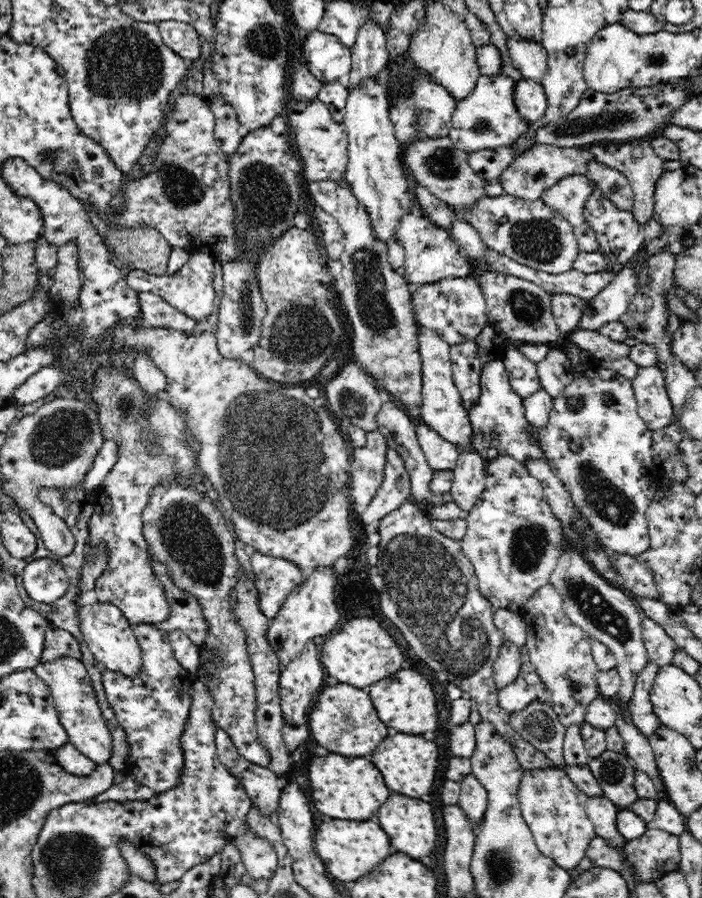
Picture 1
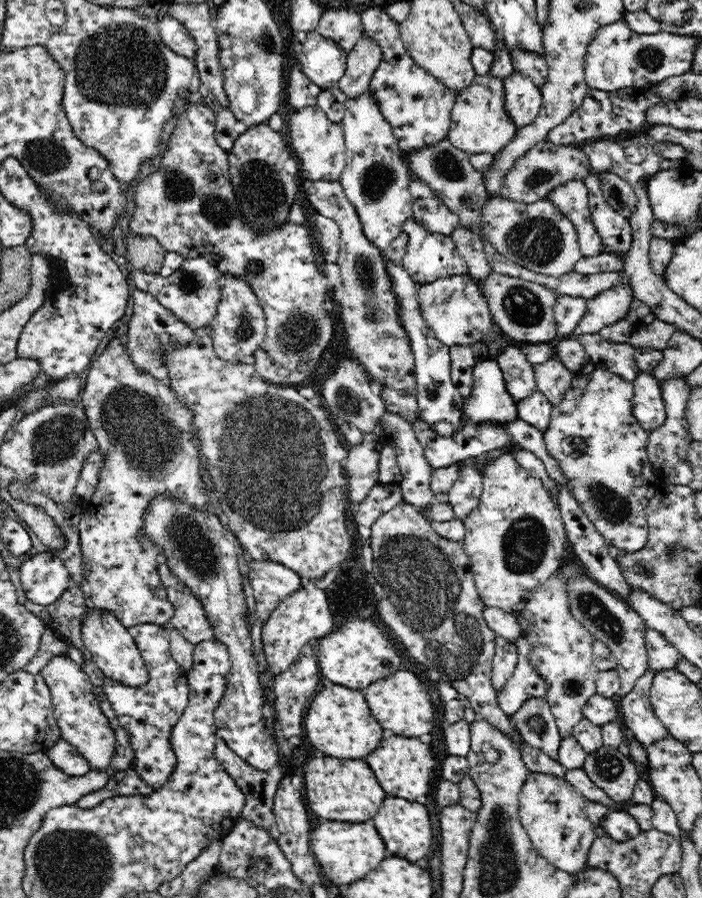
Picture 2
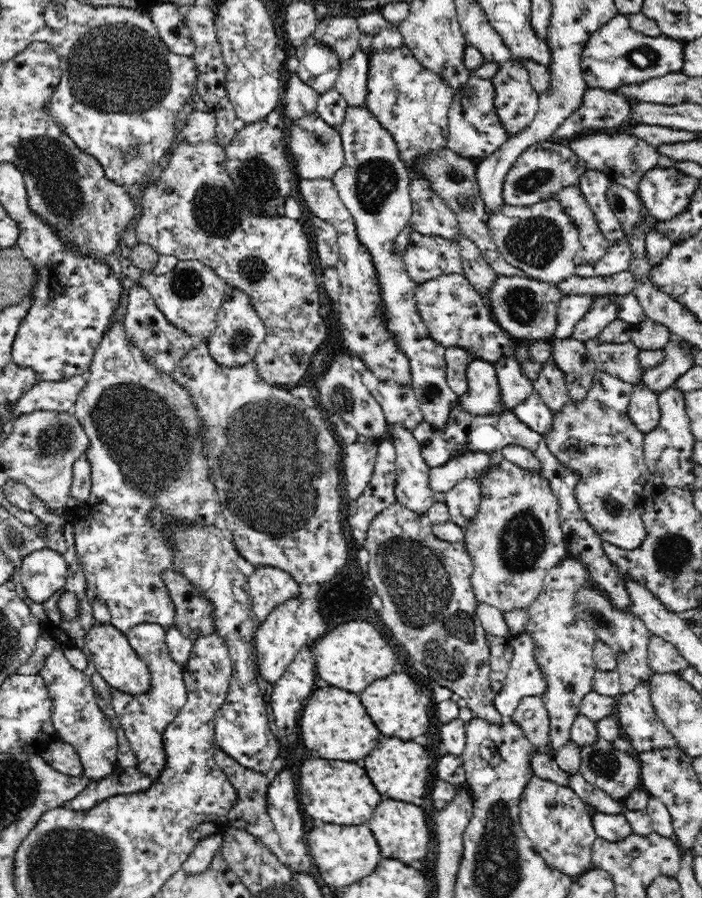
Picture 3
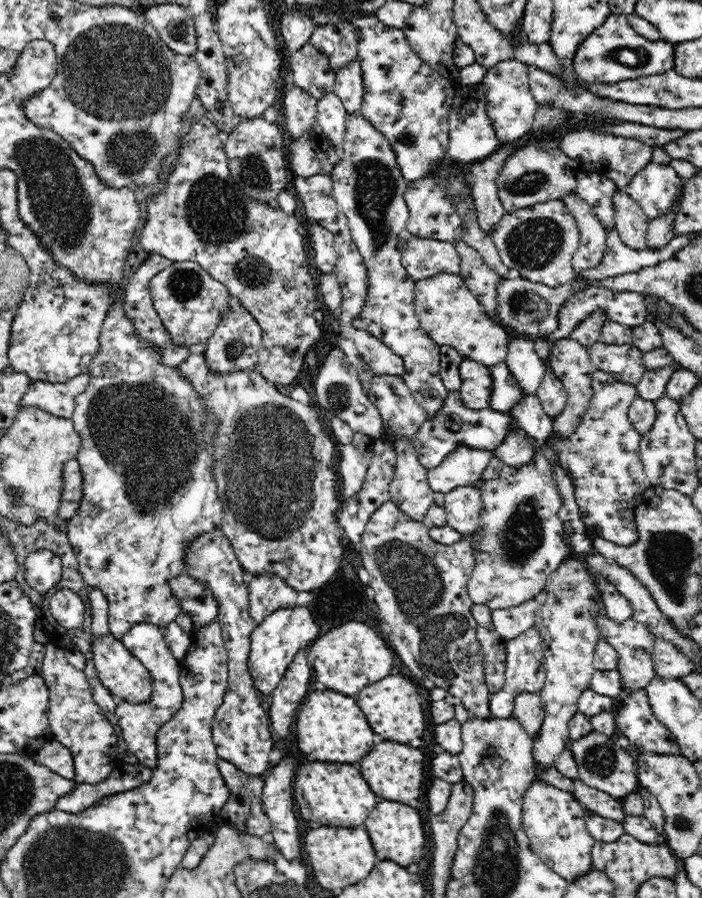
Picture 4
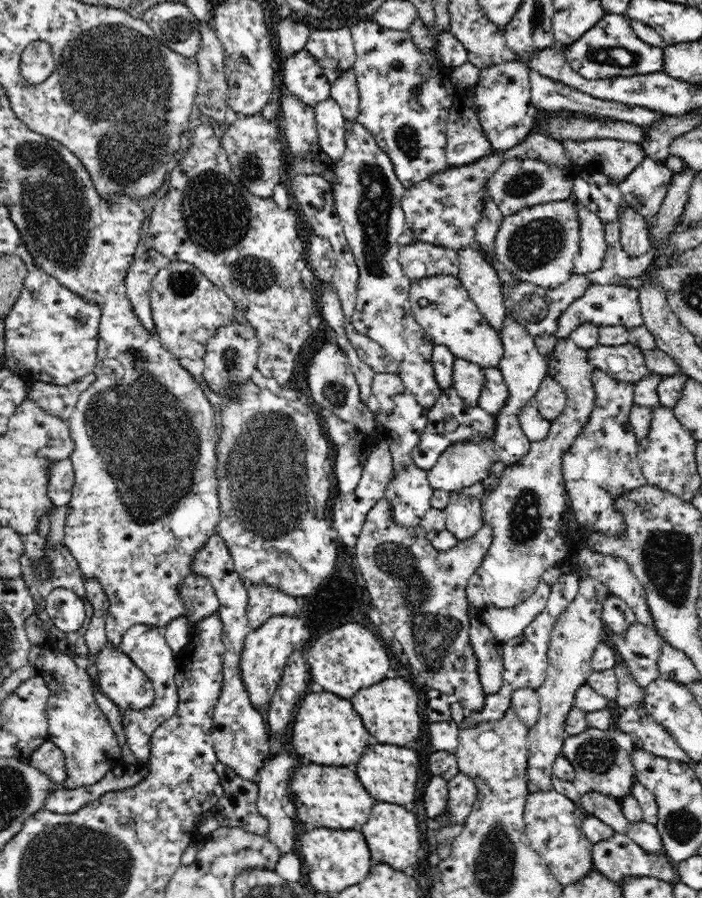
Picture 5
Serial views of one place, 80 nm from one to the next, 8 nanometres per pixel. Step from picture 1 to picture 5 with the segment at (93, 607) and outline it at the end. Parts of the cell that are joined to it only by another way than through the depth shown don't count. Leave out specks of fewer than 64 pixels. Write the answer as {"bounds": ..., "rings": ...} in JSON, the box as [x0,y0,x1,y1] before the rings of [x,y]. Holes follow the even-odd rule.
{"bounds":[95,641,155,712],"rings":[[[107,641],[107,644],[96,654],[95,667],[100,693],[116,704],[121,712],[146,709],[154,700],[155,694],[150,678],[134,665],[128,655],[122,653],[119,646],[114,646],[112,641]]]}

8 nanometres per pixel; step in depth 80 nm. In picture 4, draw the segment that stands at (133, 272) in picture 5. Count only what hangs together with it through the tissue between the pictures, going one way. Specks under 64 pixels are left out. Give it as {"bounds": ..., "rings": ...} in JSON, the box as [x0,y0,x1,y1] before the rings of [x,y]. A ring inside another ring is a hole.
{"bounds":[123,253,190,367],"rings":[[[150,253],[149,259],[138,266],[137,270],[128,280],[128,284],[124,290],[125,301],[123,302],[123,307],[127,316],[132,319],[134,327],[136,327],[136,333],[138,333],[140,337],[144,337],[148,345],[152,345],[152,347],[156,347],[156,349],[160,351],[162,363],[164,363],[164,365],[178,367],[179,364],[182,364],[182,361],[186,360],[186,357],[190,354],[190,348],[187,348],[187,346],[172,344],[168,331],[163,327],[161,318],[153,308],[153,301],[149,287],[150,279],[172,263],[172,260],[164,258],[161,254]]]}

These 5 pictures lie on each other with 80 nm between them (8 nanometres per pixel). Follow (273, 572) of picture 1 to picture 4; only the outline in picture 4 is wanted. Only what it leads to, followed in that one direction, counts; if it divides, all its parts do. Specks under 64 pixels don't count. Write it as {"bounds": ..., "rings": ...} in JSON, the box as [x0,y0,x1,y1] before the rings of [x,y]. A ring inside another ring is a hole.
{"bounds":[247,572,298,623],"rings":[[[270,572],[254,576],[247,589],[249,613],[258,623],[280,608],[294,608],[298,596],[298,592],[290,588],[281,576]]]}

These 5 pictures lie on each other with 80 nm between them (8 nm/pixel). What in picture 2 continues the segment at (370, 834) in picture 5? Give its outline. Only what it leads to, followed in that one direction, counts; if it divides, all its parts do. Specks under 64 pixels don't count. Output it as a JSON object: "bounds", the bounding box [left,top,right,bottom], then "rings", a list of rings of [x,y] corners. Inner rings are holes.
{"bounds":[373,796,432,862],"rings":[[[387,796],[378,808],[373,818],[377,831],[385,841],[386,857],[398,856],[404,860],[416,862],[420,858],[432,855],[432,822],[426,805],[418,802],[408,802],[405,798]]]}

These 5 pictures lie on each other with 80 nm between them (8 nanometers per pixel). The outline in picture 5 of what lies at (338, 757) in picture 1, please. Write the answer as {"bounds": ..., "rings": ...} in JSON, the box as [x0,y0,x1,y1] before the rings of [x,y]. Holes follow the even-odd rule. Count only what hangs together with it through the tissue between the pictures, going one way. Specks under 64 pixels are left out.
{"bounds":[289,763,377,829],"rings":[[[305,763],[297,768],[289,785],[298,820],[311,828],[360,829],[377,800],[362,785],[353,767]]]}

